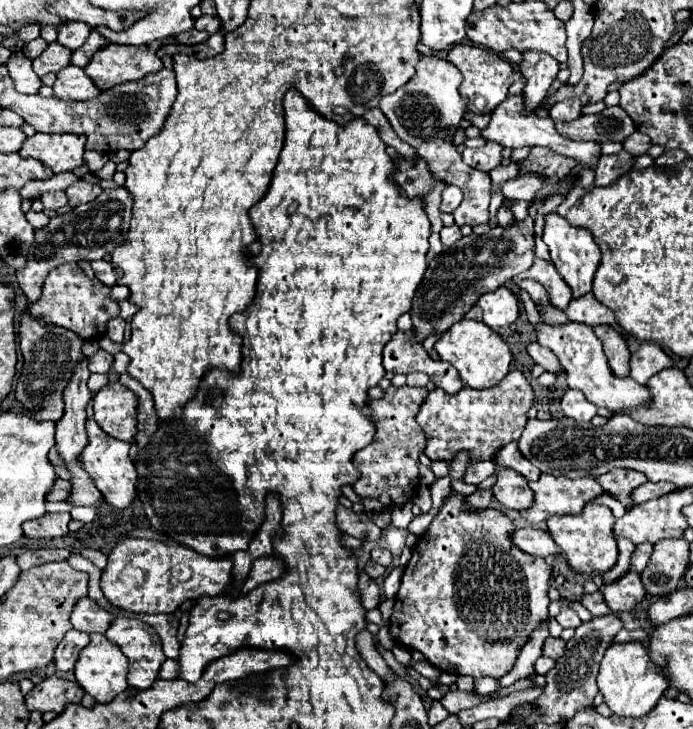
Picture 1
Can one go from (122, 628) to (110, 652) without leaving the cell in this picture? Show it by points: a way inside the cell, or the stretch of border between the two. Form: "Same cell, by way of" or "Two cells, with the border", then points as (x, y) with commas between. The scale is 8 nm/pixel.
Two cells, with the border (105, 634), (110, 641), (113, 641), (120, 647), (120, 651), (128, 658), (128, 693)

